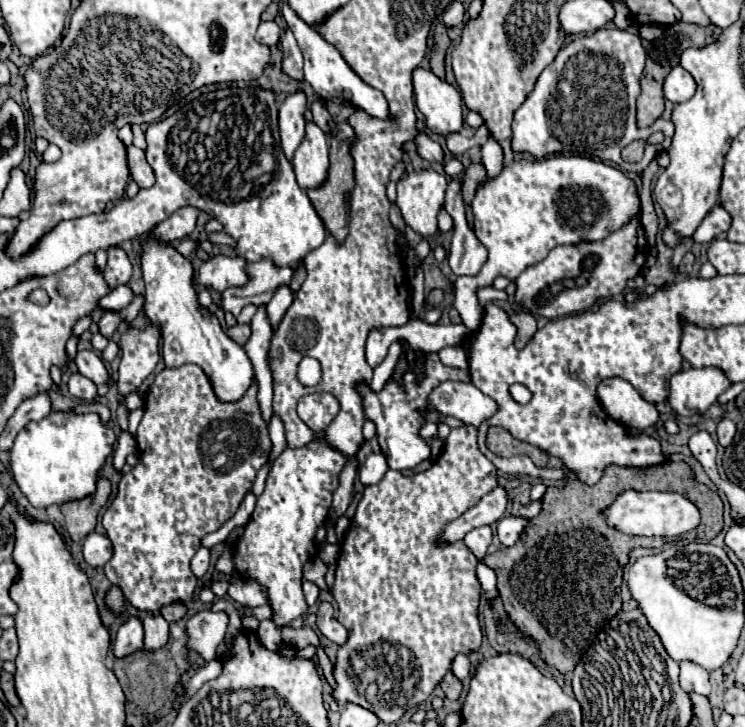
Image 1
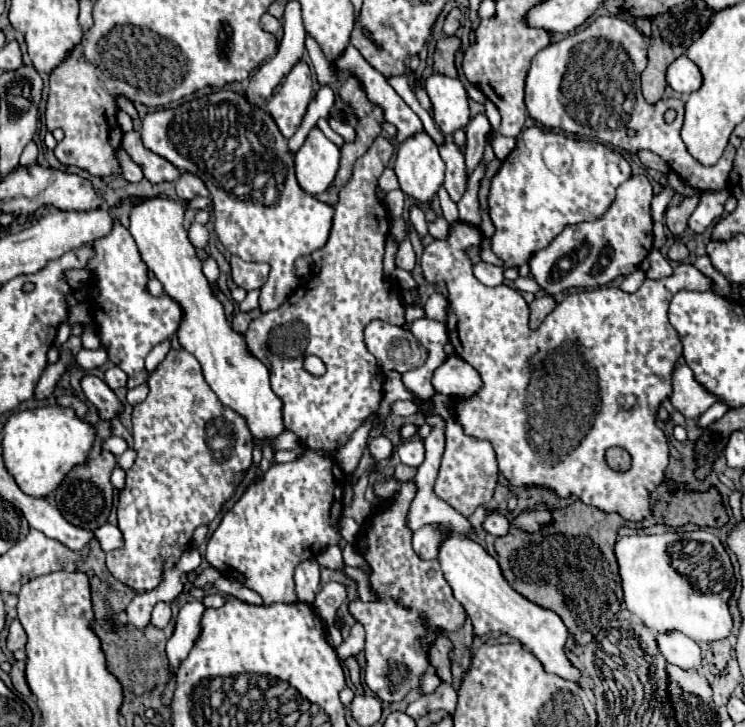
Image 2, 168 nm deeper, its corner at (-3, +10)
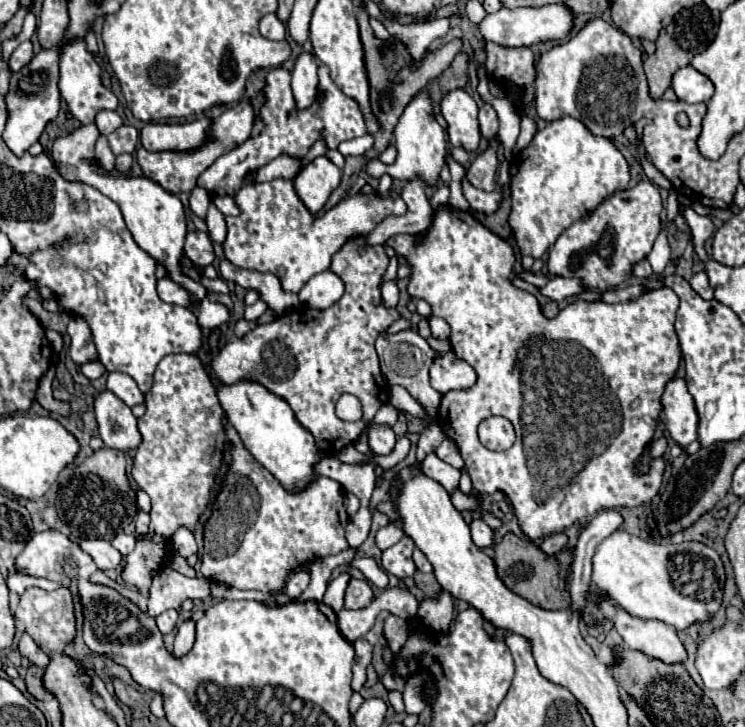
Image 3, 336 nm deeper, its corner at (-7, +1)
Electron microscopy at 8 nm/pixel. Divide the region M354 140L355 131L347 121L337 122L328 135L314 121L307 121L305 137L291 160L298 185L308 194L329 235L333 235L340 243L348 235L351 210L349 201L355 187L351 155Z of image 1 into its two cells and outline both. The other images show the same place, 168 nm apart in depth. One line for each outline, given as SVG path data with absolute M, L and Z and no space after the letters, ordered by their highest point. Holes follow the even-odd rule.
M307 121L305 137L291 162L301 190L321 187L328 178L329 136L314 121Z
M347 121L337 122L329 136L329 175L321 187L305 191L316 213L320 216L329 235L333 235L340 243L348 235L350 219L350 195L355 187L354 161L351 155L352 143L355 140L355 131Z

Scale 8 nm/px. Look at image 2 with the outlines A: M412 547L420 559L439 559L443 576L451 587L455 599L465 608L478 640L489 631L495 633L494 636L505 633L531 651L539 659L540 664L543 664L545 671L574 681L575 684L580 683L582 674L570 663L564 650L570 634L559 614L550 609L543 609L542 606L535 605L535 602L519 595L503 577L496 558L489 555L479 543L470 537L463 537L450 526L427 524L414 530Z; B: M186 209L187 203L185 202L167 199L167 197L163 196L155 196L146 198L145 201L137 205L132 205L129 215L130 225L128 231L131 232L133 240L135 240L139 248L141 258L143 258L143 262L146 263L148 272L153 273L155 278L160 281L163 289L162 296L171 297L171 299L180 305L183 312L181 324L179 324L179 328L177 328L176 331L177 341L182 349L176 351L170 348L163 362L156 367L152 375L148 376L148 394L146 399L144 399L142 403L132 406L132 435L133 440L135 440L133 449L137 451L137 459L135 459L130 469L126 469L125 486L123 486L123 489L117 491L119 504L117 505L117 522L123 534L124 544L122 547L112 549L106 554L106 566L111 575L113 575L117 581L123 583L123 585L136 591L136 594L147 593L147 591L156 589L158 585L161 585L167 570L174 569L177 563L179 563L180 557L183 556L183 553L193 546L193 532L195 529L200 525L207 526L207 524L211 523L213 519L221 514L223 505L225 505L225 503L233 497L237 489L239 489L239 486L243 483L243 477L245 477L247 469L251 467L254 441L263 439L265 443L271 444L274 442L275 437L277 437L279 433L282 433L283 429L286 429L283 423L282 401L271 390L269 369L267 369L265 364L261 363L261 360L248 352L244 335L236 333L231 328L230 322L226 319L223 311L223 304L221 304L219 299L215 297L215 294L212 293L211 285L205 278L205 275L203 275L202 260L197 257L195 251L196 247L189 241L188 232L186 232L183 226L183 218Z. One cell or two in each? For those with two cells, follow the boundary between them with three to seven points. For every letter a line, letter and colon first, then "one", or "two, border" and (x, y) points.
A: two, border (450, 528), (439, 542), (438, 557)
B: two, border (182, 348), (196, 359), (204, 380), (214, 394), (246, 421), (251, 435), (256, 439)

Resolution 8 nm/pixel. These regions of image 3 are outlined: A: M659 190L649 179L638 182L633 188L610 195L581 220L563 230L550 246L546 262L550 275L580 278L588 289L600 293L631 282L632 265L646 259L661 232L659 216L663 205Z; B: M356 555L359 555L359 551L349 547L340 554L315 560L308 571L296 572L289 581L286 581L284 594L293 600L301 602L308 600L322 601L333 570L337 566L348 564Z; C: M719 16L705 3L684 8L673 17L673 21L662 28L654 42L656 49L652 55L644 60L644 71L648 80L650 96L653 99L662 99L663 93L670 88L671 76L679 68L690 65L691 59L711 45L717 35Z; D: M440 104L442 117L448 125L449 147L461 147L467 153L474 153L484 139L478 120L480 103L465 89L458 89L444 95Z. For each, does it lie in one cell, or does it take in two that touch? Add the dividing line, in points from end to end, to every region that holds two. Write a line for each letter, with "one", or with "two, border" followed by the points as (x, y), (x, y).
A: one
B: two, border (309, 570), (310, 576), (306, 588), (294, 599)
C: one
D: one

